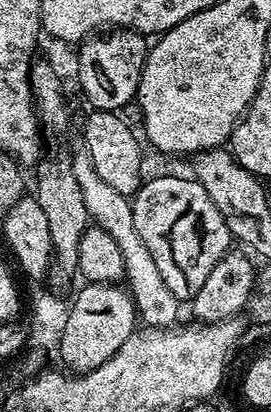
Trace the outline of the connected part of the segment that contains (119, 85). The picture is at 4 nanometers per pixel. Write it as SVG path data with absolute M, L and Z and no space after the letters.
M110 30L81 41L77 49L80 92L90 99L91 109L118 112L129 100L131 103L137 97L140 78L146 65L146 40L143 33L133 30Z

